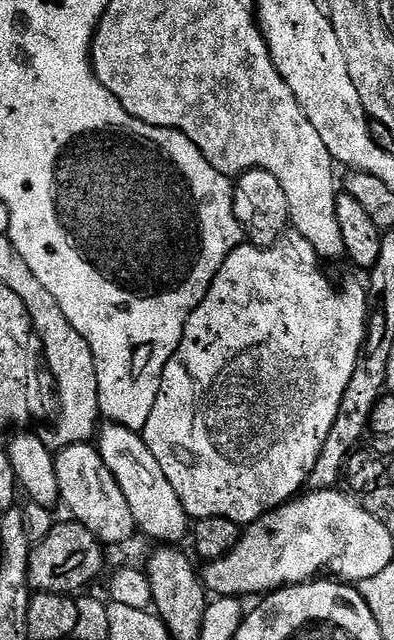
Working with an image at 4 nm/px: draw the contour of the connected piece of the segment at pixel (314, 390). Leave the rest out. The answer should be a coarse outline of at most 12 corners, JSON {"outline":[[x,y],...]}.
{"outline":[[237,247],[140,434],[191,520],[310,482],[367,288]]}

